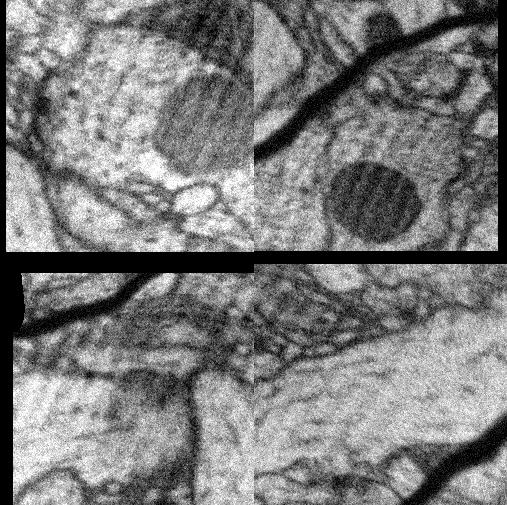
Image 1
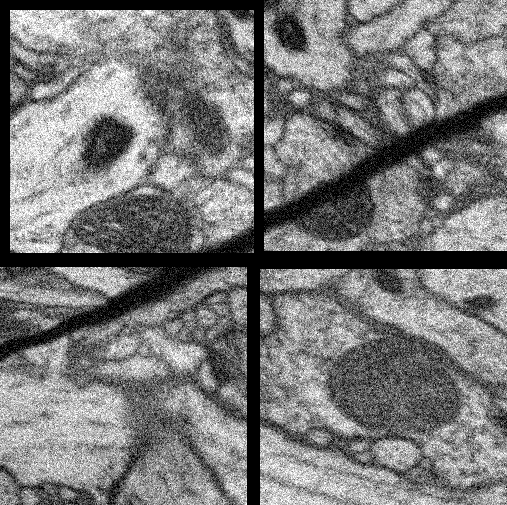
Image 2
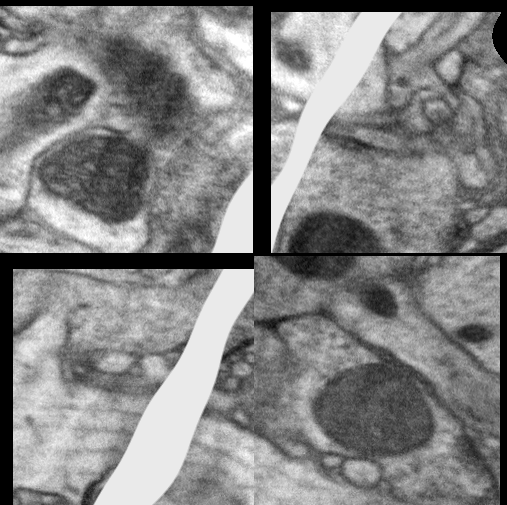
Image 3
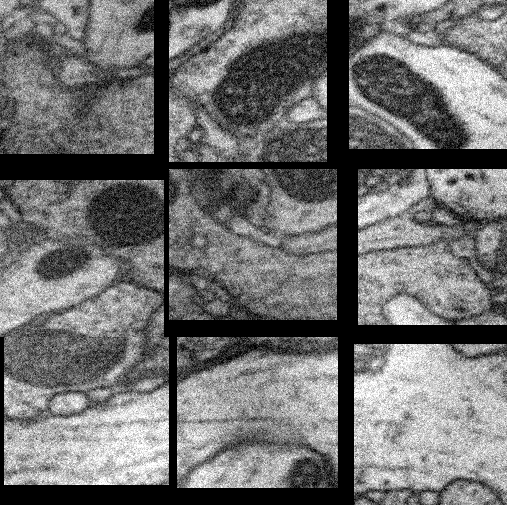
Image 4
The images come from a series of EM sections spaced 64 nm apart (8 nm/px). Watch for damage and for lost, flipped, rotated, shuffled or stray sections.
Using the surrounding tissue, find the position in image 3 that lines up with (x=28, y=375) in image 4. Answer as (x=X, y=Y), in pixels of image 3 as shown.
(x=402, y=446)

